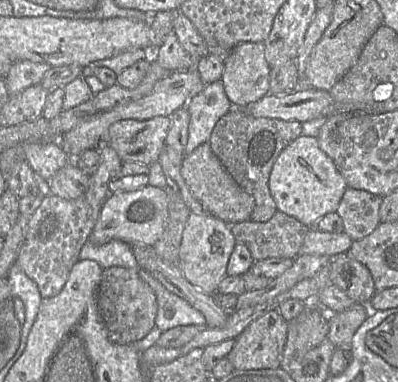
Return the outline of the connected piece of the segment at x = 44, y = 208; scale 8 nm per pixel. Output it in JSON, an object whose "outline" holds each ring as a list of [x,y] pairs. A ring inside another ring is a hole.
{"outline":[[[101,144],[97,170],[90,175],[86,192],[77,199],[67,200],[48,194],[29,218],[25,240],[16,263],[38,286],[43,299],[57,295],[67,281],[72,266],[78,261],[79,252],[95,226],[101,208],[110,192],[109,181],[121,167],[121,159],[107,144]]]}

